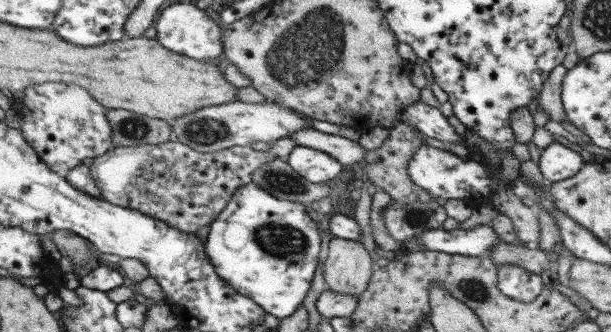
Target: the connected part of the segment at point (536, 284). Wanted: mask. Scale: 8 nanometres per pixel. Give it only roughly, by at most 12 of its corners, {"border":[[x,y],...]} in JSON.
{"border":[[510,264],[498,267],[498,289],[519,302],[533,302],[541,274]]}

